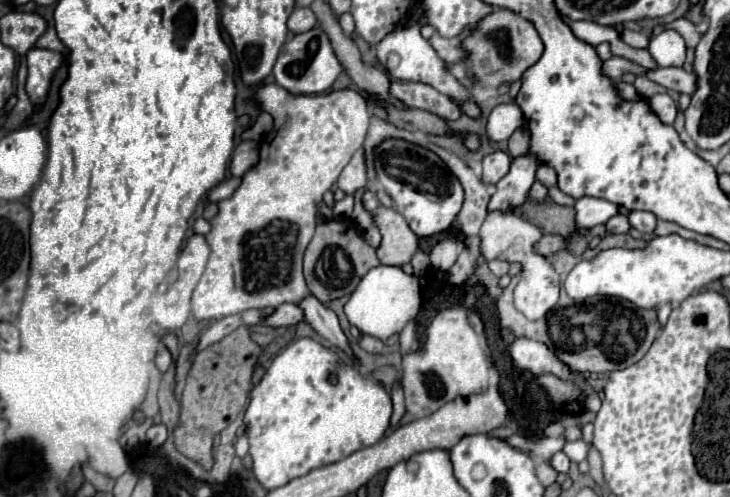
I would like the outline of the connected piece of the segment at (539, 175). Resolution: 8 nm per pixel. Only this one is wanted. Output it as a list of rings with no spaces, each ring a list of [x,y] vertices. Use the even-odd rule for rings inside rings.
[[[540,166],[538,172],[536,172],[536,180],[542,182],[546,188],[552,188],[552,186],[556,186],[558,176],[556,176],[556,172],[550,166]]]

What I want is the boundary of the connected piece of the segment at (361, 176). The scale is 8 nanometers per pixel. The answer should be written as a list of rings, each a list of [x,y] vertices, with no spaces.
[[[360,148],[352,160],[348,162],[348,166],[342,170],[340,178],[338,178],[338,186],[344,192],[356,192],[358,188],[366,186],[366,160],[364,160],[364,148]]]

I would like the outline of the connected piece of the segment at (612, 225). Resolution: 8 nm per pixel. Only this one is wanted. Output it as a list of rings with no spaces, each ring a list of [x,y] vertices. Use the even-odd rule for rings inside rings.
[[[616,214],[612,216],[608,222],[606,222],[606,228],[610,234],[622,234],[622,232],[628,232],[630,230],[630,224],[628,224],[628,218],[622,216],[622,214]]]

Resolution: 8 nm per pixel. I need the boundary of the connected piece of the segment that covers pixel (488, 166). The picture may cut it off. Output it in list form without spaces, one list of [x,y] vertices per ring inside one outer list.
[[[492,152],[482,160],[482,182],[496,184],[510,170],[510,158],[506,152]]]

